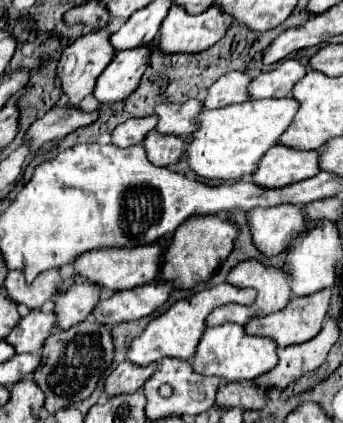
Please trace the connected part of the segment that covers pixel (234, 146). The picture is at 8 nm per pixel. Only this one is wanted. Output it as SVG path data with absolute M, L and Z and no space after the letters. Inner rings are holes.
M292 98L248 100L218 110L204 108L194 118L198 128L186 146L188 170L208 180L236 180L240 176L248 176L254 172L254 164L258 164L258 160L278 144L278 138L290 126L296 110L298 104Z

